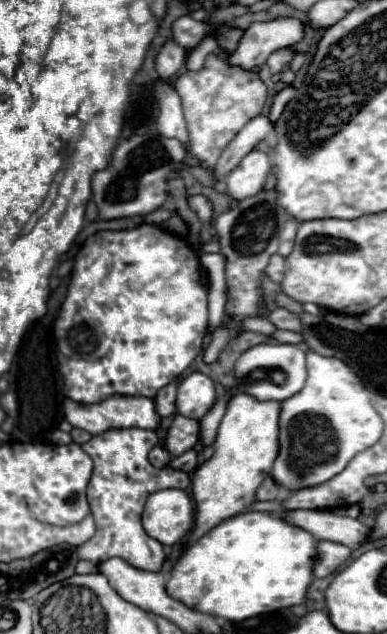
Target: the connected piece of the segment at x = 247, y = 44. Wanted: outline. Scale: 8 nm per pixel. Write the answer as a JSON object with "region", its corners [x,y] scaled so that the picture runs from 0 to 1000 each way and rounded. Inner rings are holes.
{"region":[[[726,27],[700,36],[654,36],[633,46],[612,77],[581,87],[581,96],[597,106],[654,112],[659,106],[674,106],[705,80],[762,71],[778,58],[783,36],[752,27]]]}

